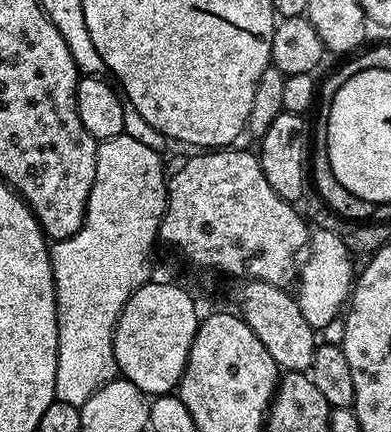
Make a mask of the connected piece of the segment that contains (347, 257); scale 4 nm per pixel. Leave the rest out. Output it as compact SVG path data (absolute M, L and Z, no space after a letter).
M326 228L315 231L296 272L296 299L304 318L308 318L308 326L316 330L328 327L333 322L334 315L347 307L355 283L355 261L346 249L345 239Z

